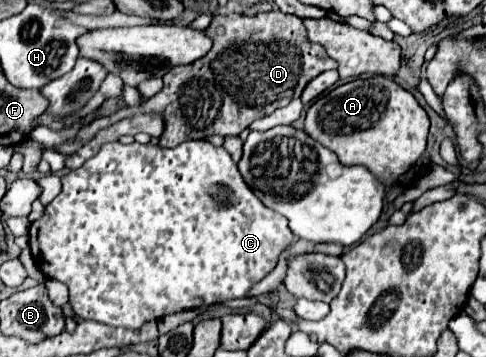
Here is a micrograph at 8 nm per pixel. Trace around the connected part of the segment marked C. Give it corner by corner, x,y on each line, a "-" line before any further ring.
119,141
105,143
91,159
87,159
77,171
69,171
63,179
63,191
45,207
45,215
31,223
29,227
29,247
37,267
41,267
43,275
49,279
57,279
69,287
69,303
73,303
75,315
81,319
91,319
97,323
105,323
111,327
127,327
139,329
143,323
151,319
161,319
165,315
197,309
203,305
213,305
223,299
245,297
251,285
261,281
273,267
277,265
279,255
291,245
293,233
287,227
287,219
271,209
267,209
241,179
237,165
231,155
223,147
213,147
209,141
185,141
175,149
163,149
159,145
141,145
133,141
131,145
123,145

